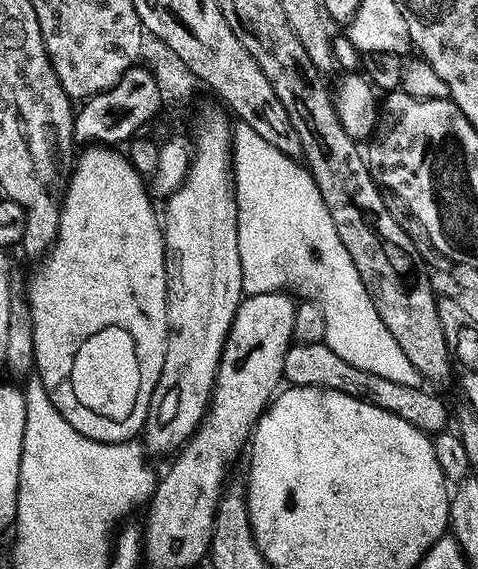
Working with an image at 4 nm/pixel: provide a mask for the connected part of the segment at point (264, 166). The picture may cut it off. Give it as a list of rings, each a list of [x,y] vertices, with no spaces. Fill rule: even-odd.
[[[240,123],[234,124],[231,129],[231,156],[233,196],[237,201],[242,294],[263,295],[284,291],[301,299],[312,299],[322,309],[326,321],[324,344],[329,345],[339,359],[347,359],[351,367],[359,367],[371,375],[391,379],[391,383],[417,385],[417,368],[411,359],[407,359],[407,355],[403,355],[399,343],[391,339],[379,315],[373,312],[373,304],[359,279],[359,271],[355,271],[351,255],[347,255],[343,243],[338,239],[331,215],[325,209],[323,199],[305,167],[271,146],[251,127]]]

